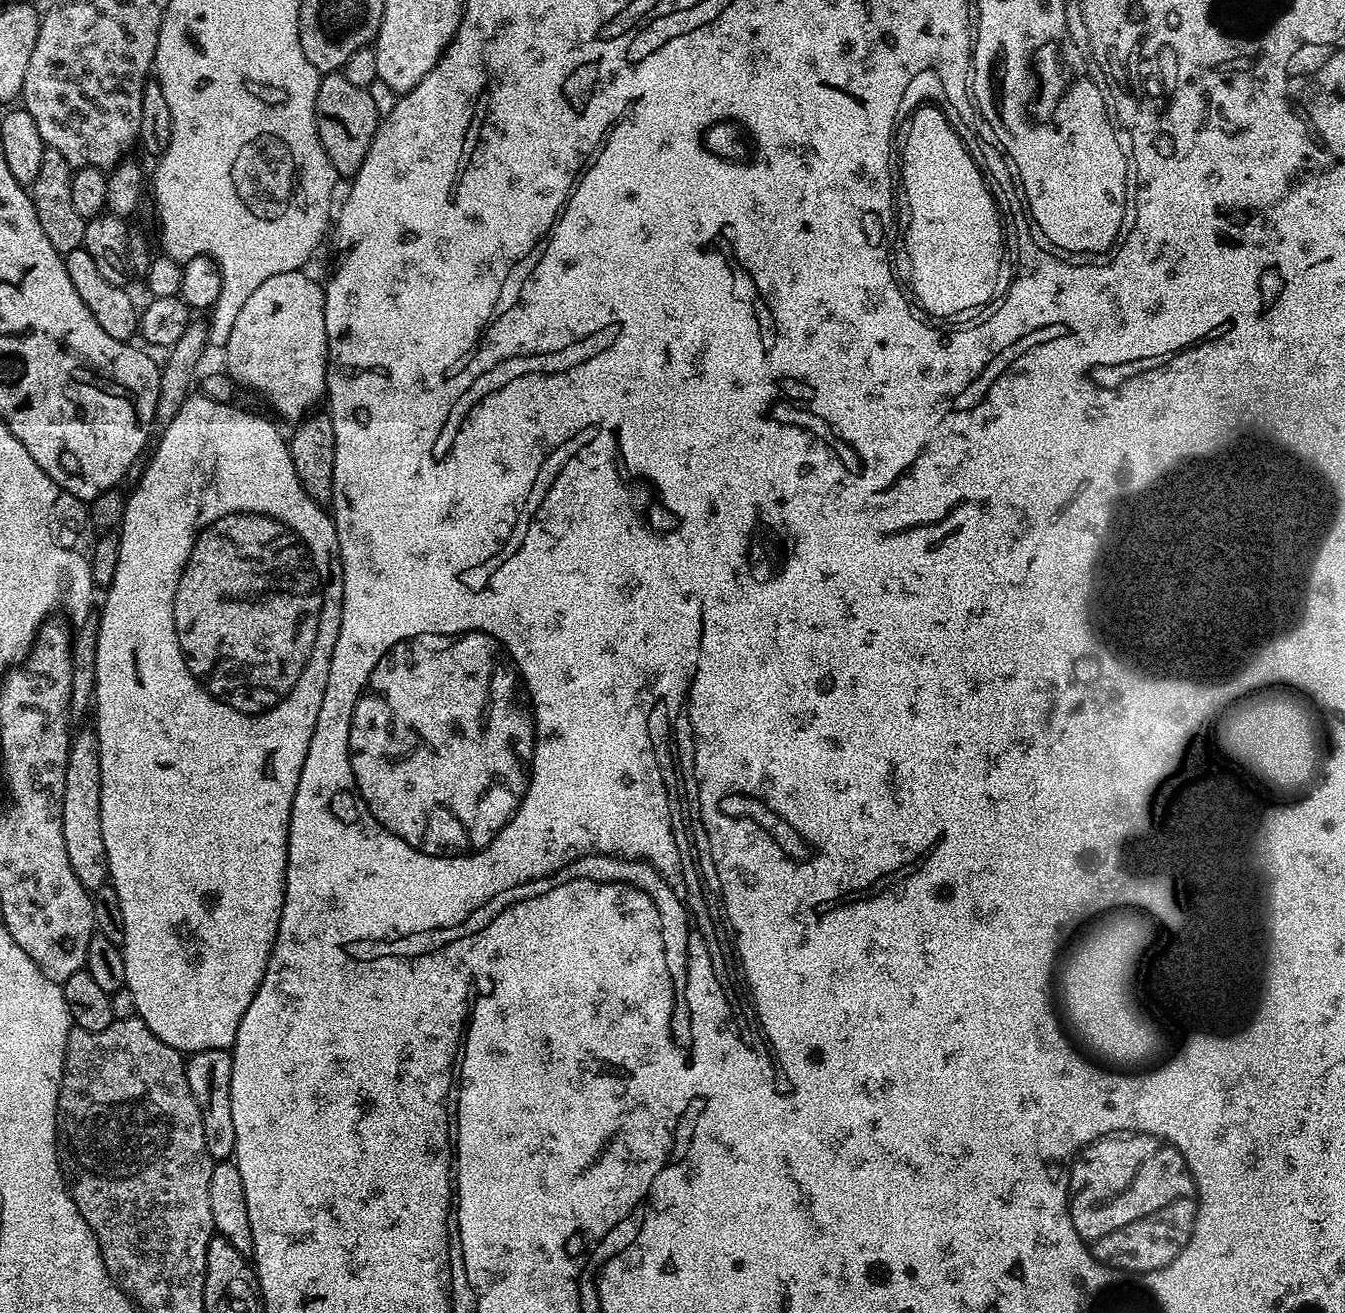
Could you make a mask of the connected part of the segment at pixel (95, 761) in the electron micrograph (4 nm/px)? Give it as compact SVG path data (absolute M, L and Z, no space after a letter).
M79 729L69 741L66 782L63 786L63 838L70 866L85 889L95 892L109 881L108 855L102 842L101 762L93 729Z

